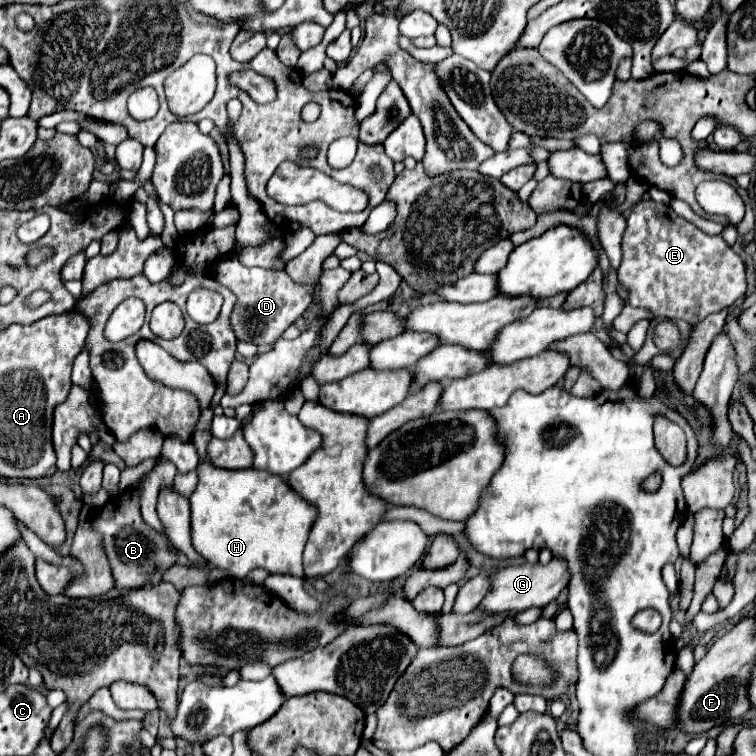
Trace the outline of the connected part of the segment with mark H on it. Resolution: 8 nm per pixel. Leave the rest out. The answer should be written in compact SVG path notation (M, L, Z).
M211 428L198 430L192 436L200 456L196 466L198 483L189 497L191 538L196 552L212 566L228 570L234 578L244 578L254 568L304 578L302 552L318 518L318 508L294 492L282 476L258 468L216 468L206 456L212 437Z

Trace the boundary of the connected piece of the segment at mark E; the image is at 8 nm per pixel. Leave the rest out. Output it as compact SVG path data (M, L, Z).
M642 200L632 208L628 226L622 238L622 264L618 268L618 280L630 290L630 306L648 308L654 316L670 320L686 320L696 324L708 314L732 306L748 290L746 268L742 258L722 240L722 236L710 236L700 232L688 220L676 216L670 206L654 200Z

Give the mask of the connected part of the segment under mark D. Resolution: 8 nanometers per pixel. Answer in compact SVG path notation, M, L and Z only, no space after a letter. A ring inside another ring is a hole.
M222 258L212 266L212 276L238 296L232 312L232 326L236 336L254 342L260 348L272 346L312 302L314 288L292 282L292 278L284 270L244 268L236 258Z

